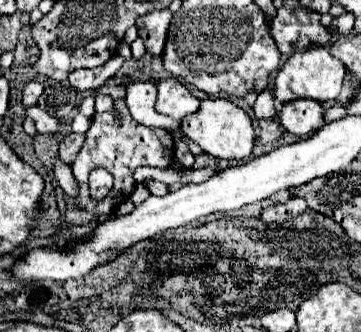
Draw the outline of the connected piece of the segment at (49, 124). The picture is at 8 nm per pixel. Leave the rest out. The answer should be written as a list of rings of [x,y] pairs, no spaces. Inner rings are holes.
[[[38,105],[26,109],[26,115],[36,121],[36,129],[38,129],[38,133],[42,133],[42,135],[56,135],[56,133],[60,131],[60,127],[62,127],[60,119],[56,119],[56,117],[48,115],[46,111],[38,109]]]

